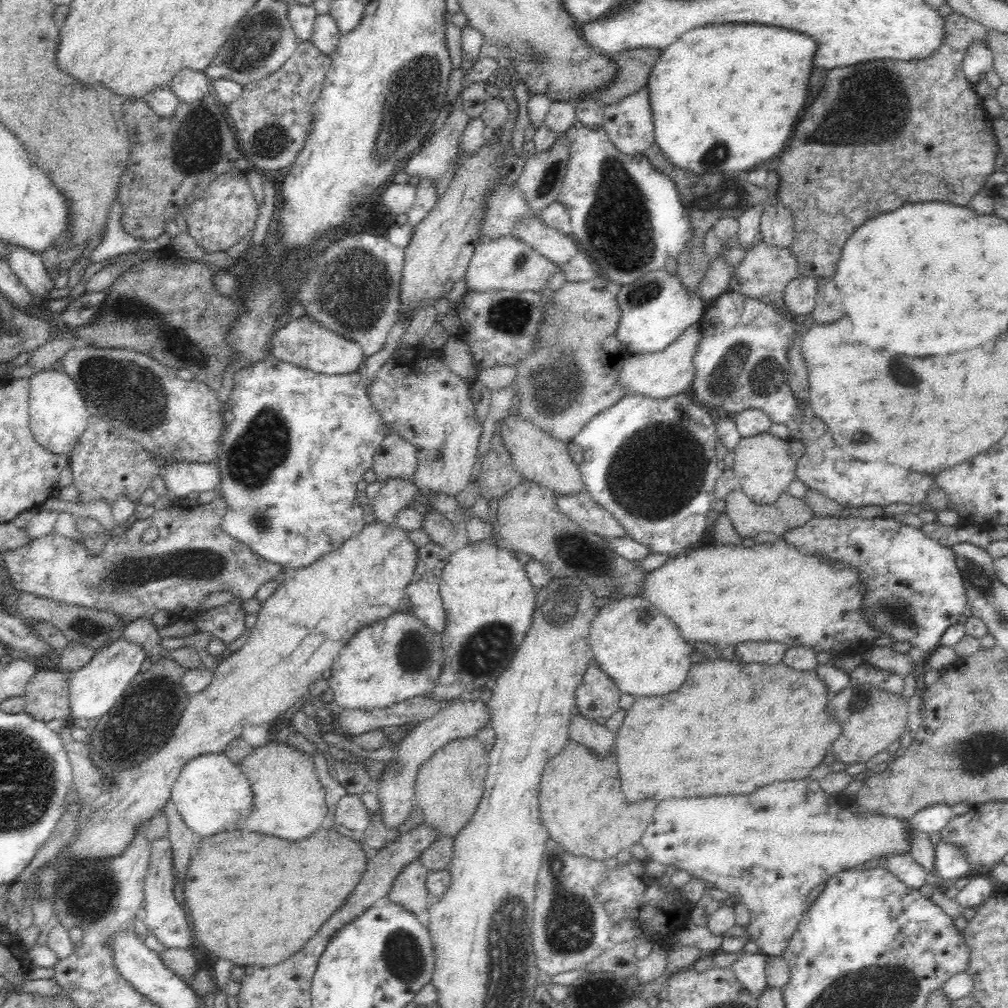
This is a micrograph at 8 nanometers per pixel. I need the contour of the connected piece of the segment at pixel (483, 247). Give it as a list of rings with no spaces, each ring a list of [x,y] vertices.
[[[504,237],[494,242],[481,242],[474,251],[467,268],[466,289],[470,292],[490,292],[508,290],[509,292],[538,292],[547,288],[550,278],[559,272],[542,253],[516,237]]]

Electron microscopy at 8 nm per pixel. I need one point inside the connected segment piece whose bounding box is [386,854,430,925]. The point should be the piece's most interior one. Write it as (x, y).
(409, 889)

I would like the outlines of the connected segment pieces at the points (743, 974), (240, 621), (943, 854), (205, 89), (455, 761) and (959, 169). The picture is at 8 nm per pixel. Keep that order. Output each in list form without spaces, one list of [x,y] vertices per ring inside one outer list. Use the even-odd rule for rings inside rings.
[[[758,951],[755,954],[740,954],[732,964],[732,969],[738,980],[755,998],[760,996],[762,990],[767,986],[765,962],[766,955]]]
[[[234,598],[224,605],[223,614],[214,620],[200,620],[202,630],[213,634],[214,638],[221,640],[225,646],[234,643],[244,632],[244,617],[247,612],[243,609],[244,601]]]
[[[940,842],[934,852],[934,872],[938,879],[954,883],[963,876],[970,876],[971,870],[960,847]]]
[[[190,69],[181,70],[171,82],[172,92],[178,97],[179,103],[188,105],[196,104],[210,91],[210,80],[200,71]]]
[[[475,737],[450,741],[450,744],[446,744],[444,748],[434,752],[434,756],[430,756],[430,760],[420,768],[416,780],[415,808],[421,811],[424,825],[430,827],[432,831],[438,832],[436,839],[455,838],[466,824],[470,824],[470,820],[474,818],[486,784],[488,762],[487,753],[484,751],[485,745],[486,743],[478,741]]]
[[[950,12],[944,17],[942,33],[944,33],[942,44],[938,46],[938,50],[932,52],[931,56],[926,59],[910,61],[868,60],[867,62],[862,62],[862,64],[854,64],[854,66],[828,69],[828,78],[826,78],[824,88],[820,90],[820,94],[816,96],[816,100],[802,114],[800,122],[794,128],[792,140],[787,142],[786,150],[782,152],[782,155],[777,159],[775,164],[775,169],[779,175],[779,187],[774,191],[773,199],[780,202],[780,204],[784,205],[792,213],[795,231],[791,249],[794,251],[795,258],[797,259],[800,277],[832,278],[837,272],[837,265],[841,258],[844,243],[861,224],[864,224],[872,216],[876,216],[880,212],[890,212],[894,208],[900,208],[906,202],[914,204],[914,202],[938,200],[938,202],[947,202],[961,207],[968,207],[969,202],[973,200],[973,196],[984,186],[988,175],[996,173],[994,168],[994,158],[996,158],[996,155],[994,154],[996,154],[996,146],[999,146],[999,144],[992,128],[992,116],[985,109],[982,98],[975,91],[974,84],[965,77],[965,72],[963,71],[964,58],[970,54],[970,48],[976,43],[986,43],[987,46],[987,28],[963,14]],[[876,186],[880,186],[880,188],[884,186],[886,194],[892,194],[892,198],[890,200],[874,200],[874,188]]]

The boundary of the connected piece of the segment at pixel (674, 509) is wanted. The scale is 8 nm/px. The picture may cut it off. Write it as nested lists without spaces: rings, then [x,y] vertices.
[[[688,392],[666,400],[628,394],[593,416],[570,440],[582,448],[584,461],[579,469],[586,491],[624,527],[626,538],[644,544],[650,554],[677,557],[700,547],[708,536],[708,512],[717,501],[714,486],[724,470],[716,458],[716,418],[716,414],[694,402]]]

